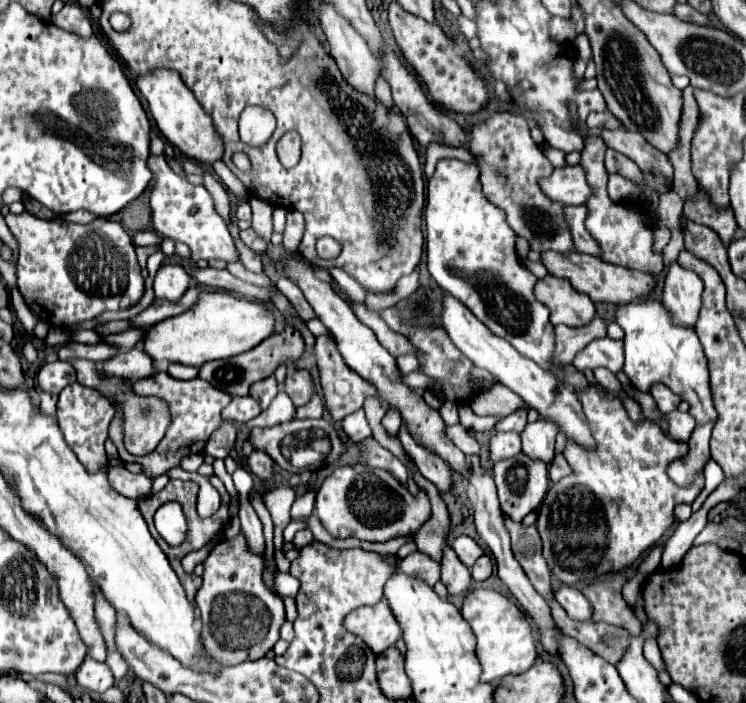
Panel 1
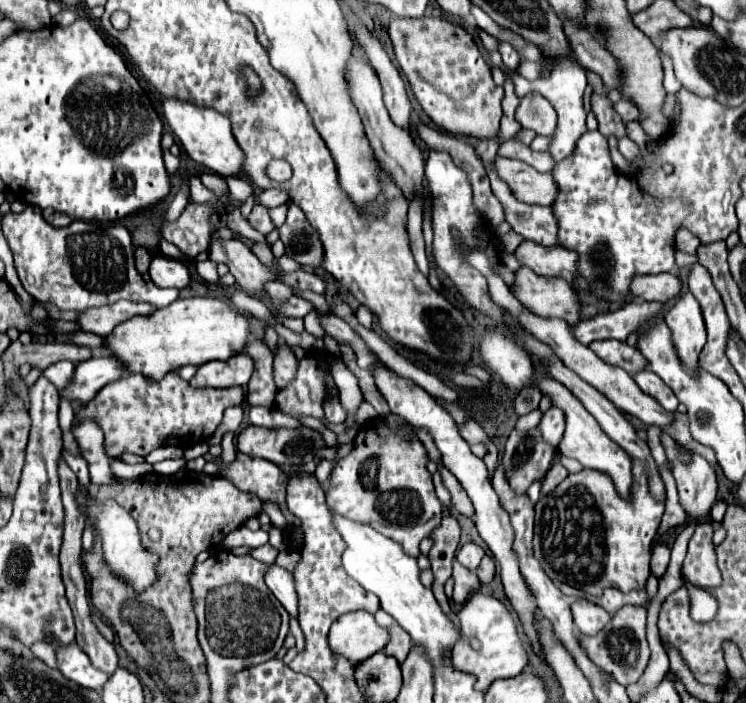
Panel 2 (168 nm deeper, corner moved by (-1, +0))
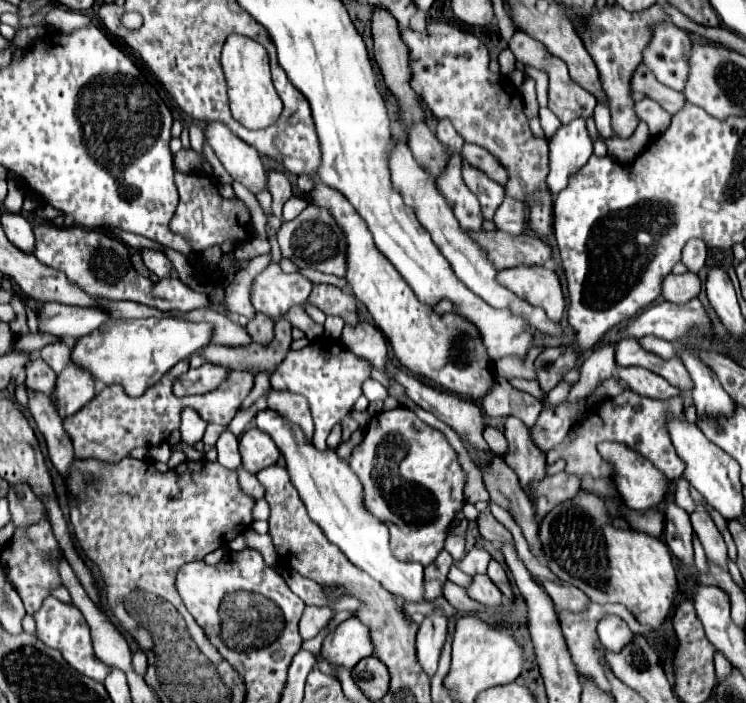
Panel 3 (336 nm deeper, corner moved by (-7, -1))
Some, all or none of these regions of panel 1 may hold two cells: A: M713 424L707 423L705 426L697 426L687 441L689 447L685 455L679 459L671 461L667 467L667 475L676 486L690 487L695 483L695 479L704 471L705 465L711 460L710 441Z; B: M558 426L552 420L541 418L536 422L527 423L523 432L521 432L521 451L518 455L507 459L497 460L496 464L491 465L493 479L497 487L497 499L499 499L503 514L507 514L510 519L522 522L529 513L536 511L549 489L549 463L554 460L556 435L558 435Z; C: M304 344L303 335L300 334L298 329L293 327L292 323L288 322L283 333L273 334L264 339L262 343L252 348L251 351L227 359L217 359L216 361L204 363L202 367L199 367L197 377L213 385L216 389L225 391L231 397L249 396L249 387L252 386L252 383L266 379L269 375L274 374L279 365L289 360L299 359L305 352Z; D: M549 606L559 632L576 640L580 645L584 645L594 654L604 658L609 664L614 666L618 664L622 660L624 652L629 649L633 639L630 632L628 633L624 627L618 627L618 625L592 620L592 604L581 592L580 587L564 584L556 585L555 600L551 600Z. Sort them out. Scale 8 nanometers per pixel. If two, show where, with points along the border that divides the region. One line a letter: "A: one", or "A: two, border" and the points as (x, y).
A: one
B: two, border (521, 449), (531, 458), (540, 458), (548, 464)
C: one
D: two, border (554, 600), (572, 618), (576, 620), (591, 620)

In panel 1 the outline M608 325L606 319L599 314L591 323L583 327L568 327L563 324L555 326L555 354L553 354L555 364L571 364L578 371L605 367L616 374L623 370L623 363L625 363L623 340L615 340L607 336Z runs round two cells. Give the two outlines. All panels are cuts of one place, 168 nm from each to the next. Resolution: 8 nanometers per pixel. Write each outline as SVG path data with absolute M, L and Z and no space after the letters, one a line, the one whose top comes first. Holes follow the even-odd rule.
M599 314L583 327L555 326L555 364L572 364L577 352L599 338L607 336L609 323Z
M605 336L591 341L582 351L577 352L571 365L574 365L578 371L605 367L616 374L623 370L623 363L625 363L623 340Z

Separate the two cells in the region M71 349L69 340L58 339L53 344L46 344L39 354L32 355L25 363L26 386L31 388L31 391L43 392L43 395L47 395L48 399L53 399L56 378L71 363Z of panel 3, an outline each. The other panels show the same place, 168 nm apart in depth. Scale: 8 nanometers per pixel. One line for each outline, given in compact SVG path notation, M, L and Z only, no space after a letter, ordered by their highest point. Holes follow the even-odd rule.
M58 339L53 344L46 344L39 354L44 363L59 375L71 363L71 349L69 340Z
M40 354L32 355L27 363L25 363L26 386L31 391L43 392L48 399L53 399L55 382L58 374L44 363Z

